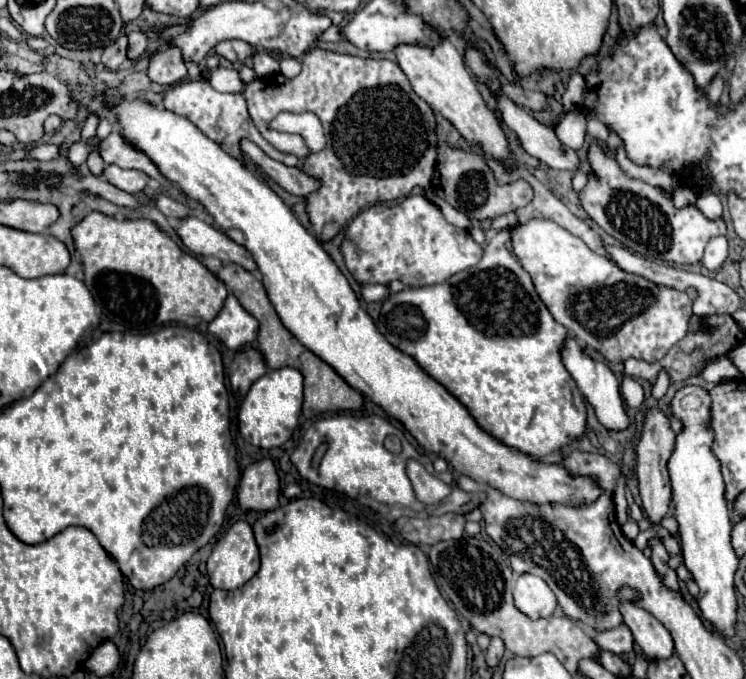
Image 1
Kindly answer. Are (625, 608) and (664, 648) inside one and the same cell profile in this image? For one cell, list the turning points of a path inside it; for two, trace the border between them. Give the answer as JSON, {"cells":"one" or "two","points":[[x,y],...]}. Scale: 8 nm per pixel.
{"cells":"one","points":[[643,624],[662,648]]}

